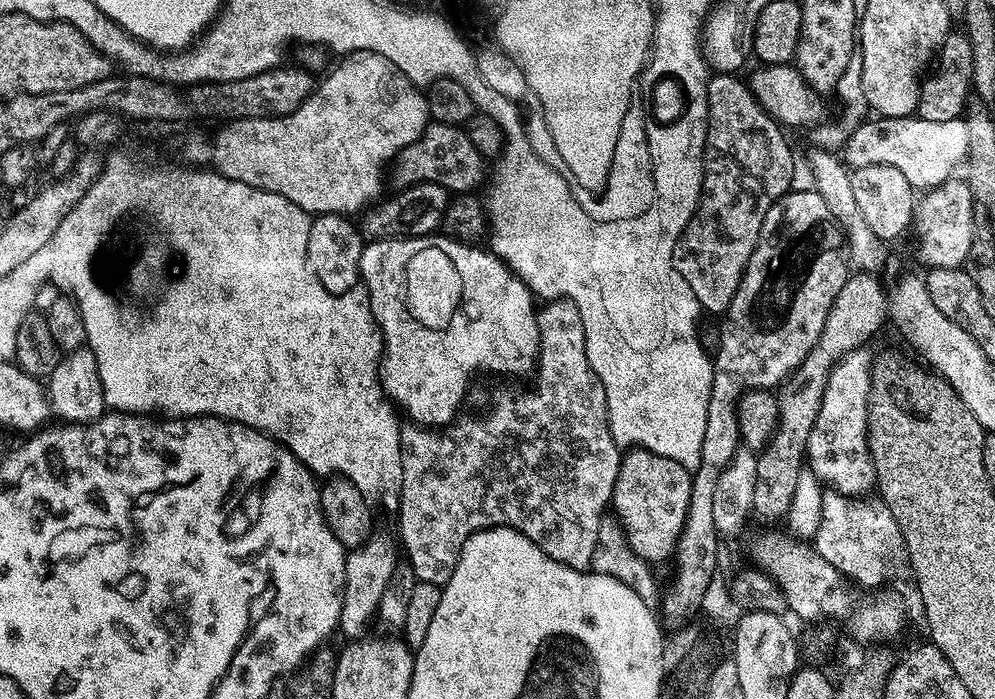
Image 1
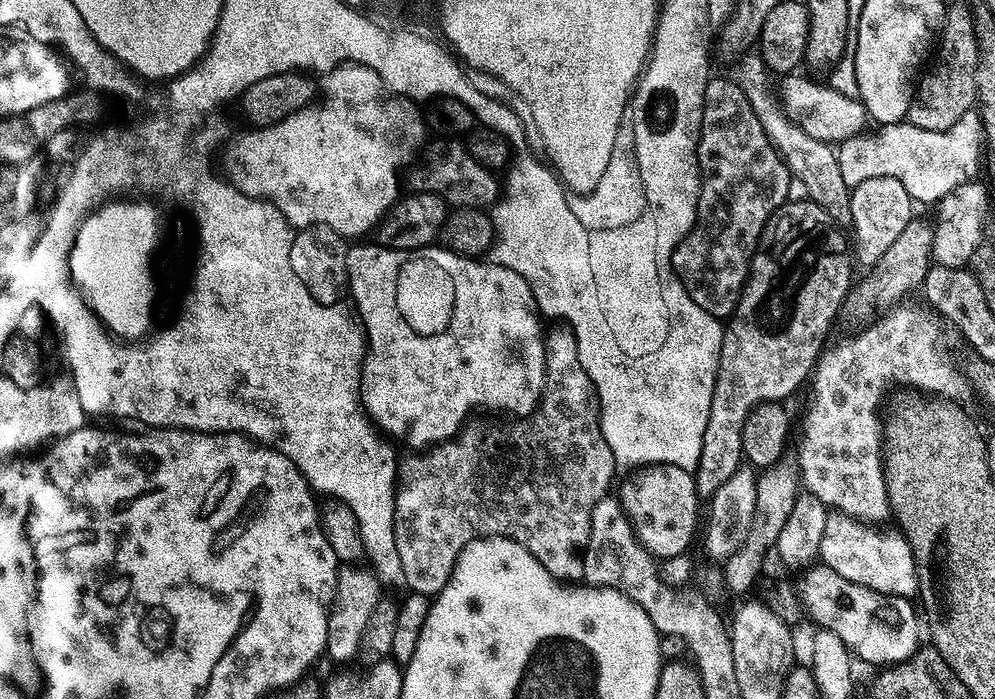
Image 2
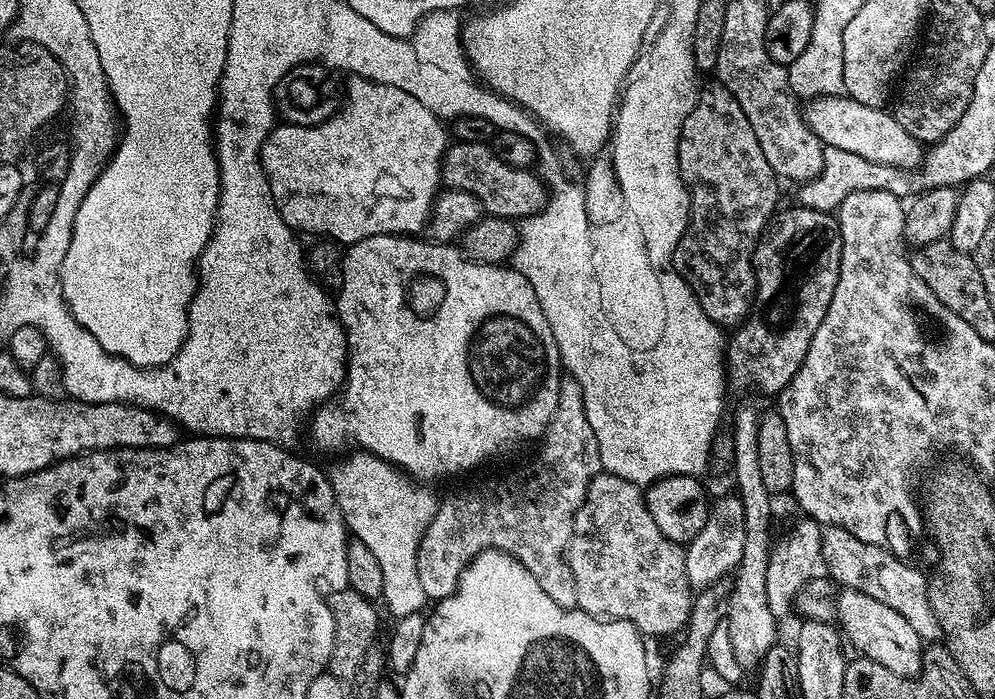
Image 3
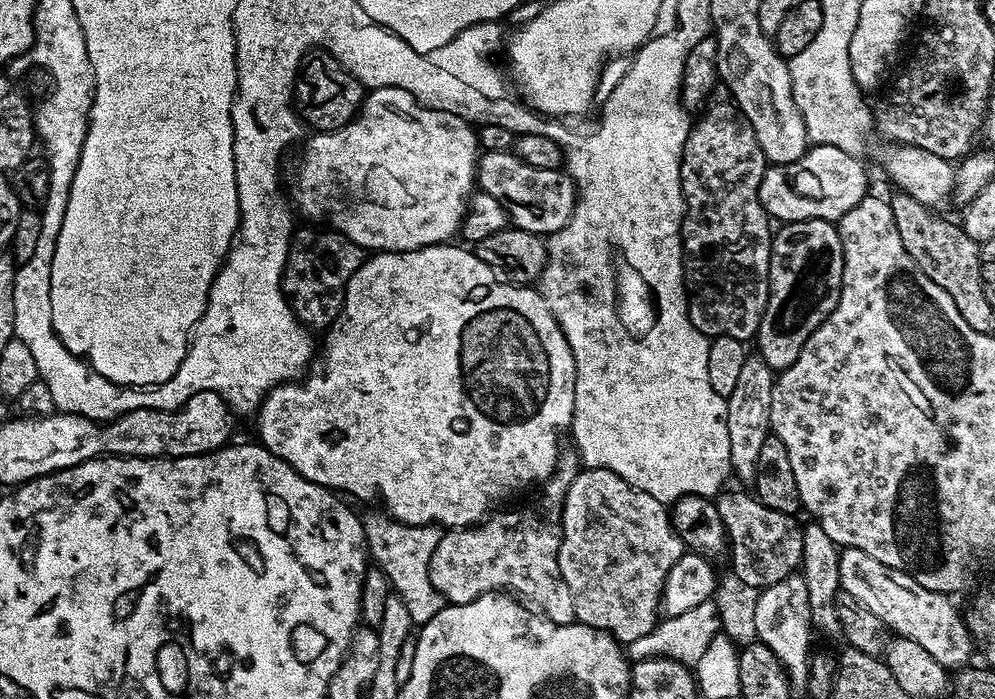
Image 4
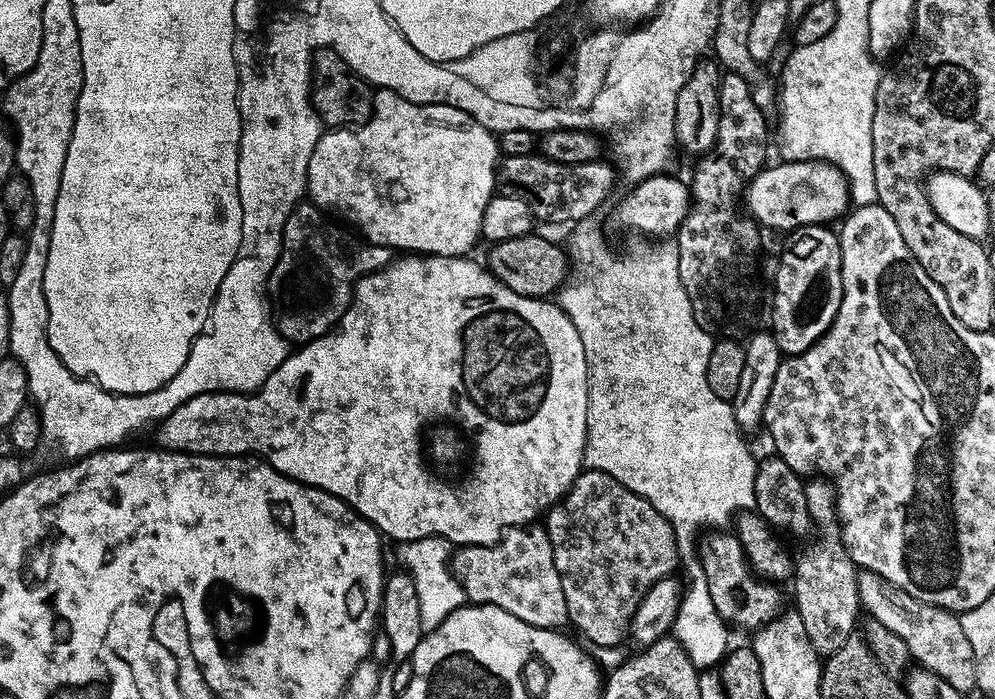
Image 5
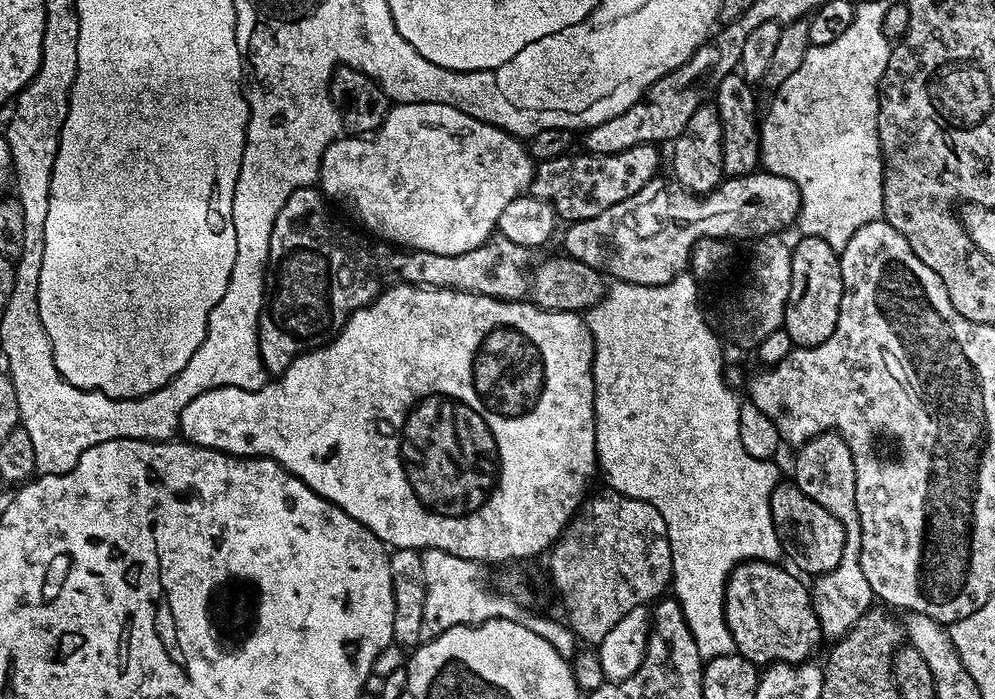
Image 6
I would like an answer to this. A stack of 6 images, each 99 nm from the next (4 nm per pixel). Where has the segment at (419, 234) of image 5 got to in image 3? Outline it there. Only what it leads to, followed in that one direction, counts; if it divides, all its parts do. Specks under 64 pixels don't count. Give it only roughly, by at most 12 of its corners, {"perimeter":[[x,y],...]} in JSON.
{"perimeter":[[352,76],[260,164],[284,221],[351,246],[423,233],[449,129]]}

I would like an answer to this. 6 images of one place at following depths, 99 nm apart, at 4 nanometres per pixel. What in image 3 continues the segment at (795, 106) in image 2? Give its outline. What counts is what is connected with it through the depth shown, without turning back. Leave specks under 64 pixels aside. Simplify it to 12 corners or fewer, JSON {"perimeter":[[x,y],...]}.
{"perimeter":[[847,94],[807,101],[829,148],[905,170],[925,149],[891,111]]}

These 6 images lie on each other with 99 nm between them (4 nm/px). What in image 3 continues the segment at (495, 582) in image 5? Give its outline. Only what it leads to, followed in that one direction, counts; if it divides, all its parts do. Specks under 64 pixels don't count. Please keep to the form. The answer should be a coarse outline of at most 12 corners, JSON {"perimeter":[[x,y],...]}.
{"perimeter":[[560,381],[521,476],[437,507],[416,561],[422,590],[456,592],[497,548],[576,608],[568,543],[598,438]]}

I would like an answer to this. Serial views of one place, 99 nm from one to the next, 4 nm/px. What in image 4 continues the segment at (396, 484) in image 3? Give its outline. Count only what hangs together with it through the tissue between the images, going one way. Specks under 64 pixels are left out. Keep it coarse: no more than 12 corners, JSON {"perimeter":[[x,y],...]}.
{"perimeter":[[380,510],[363,521],[369,557],[413,625],[446,607],[430,582],[441,529]]}

